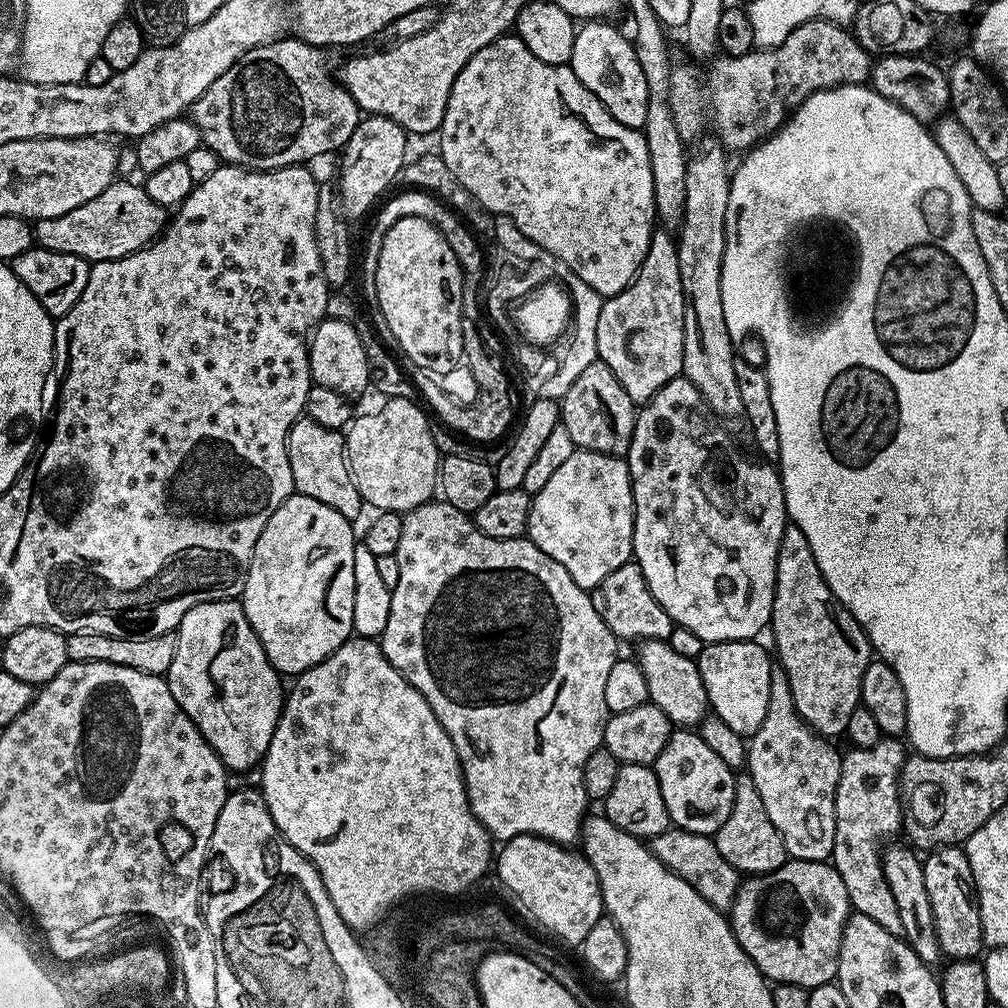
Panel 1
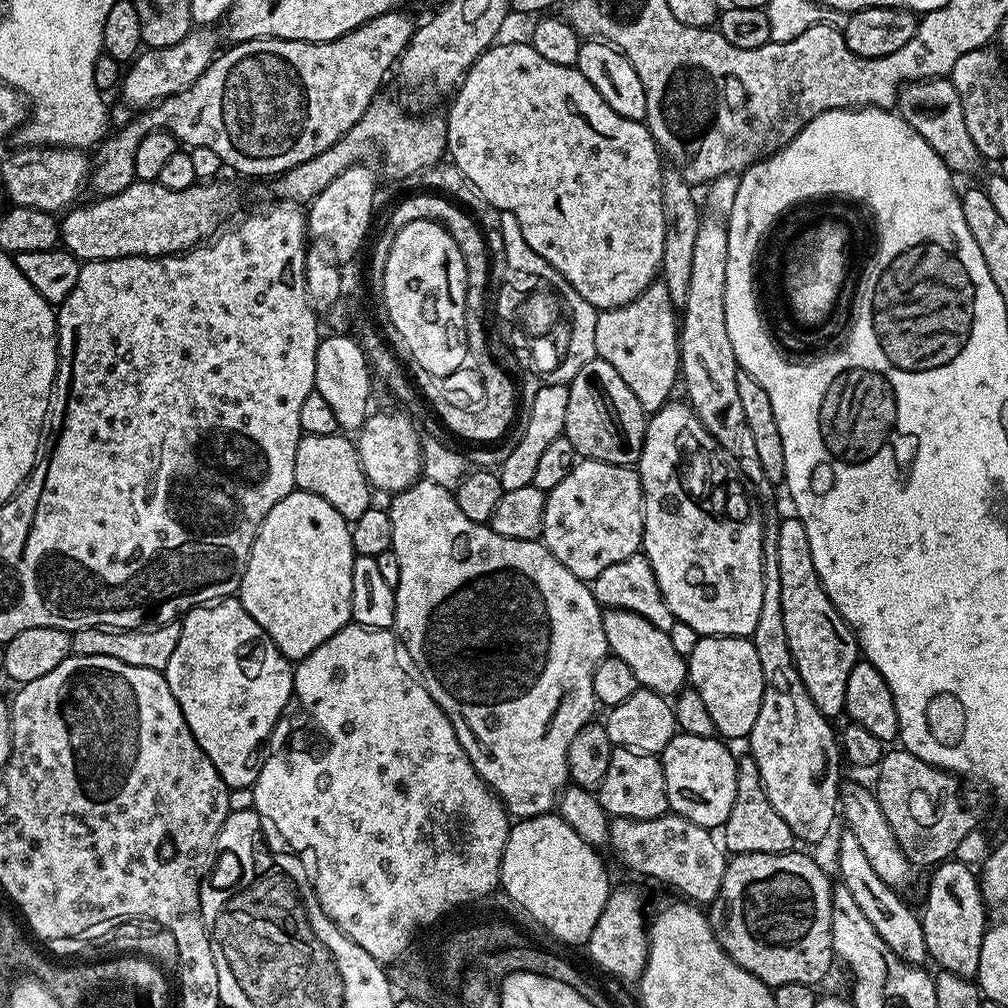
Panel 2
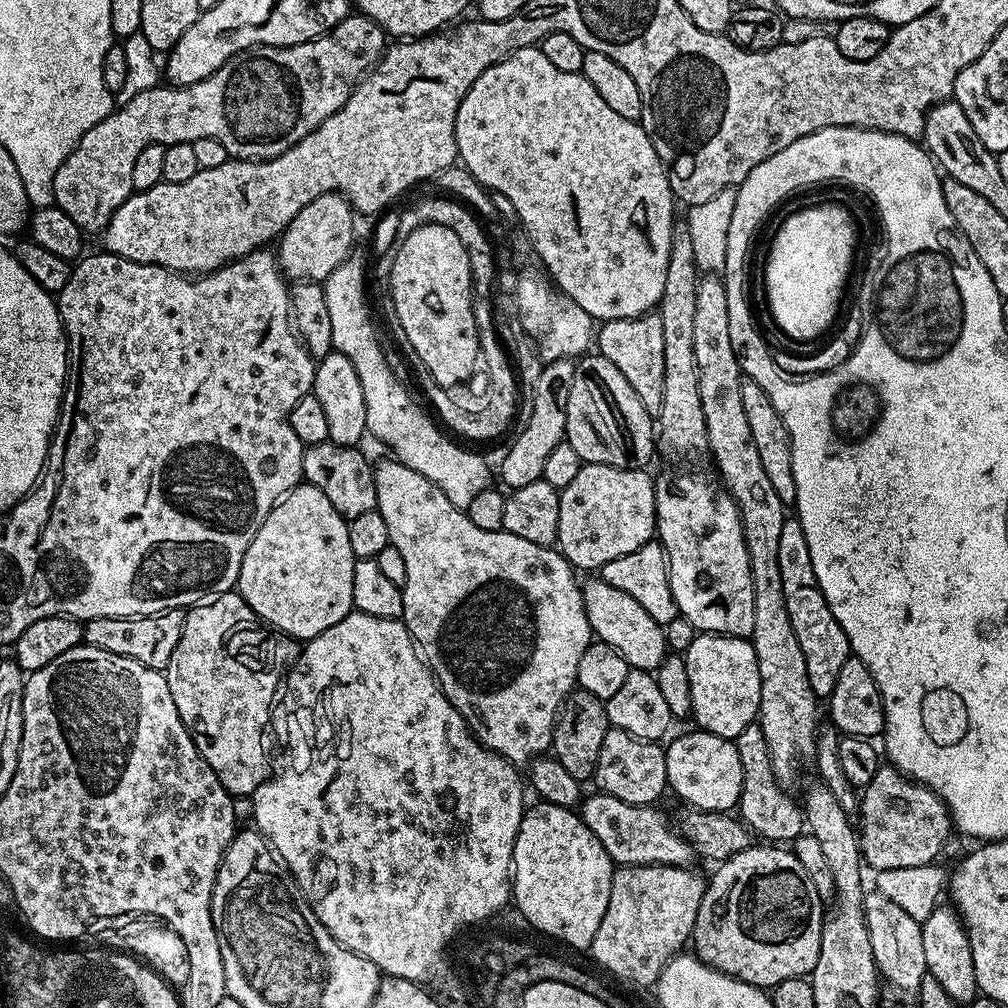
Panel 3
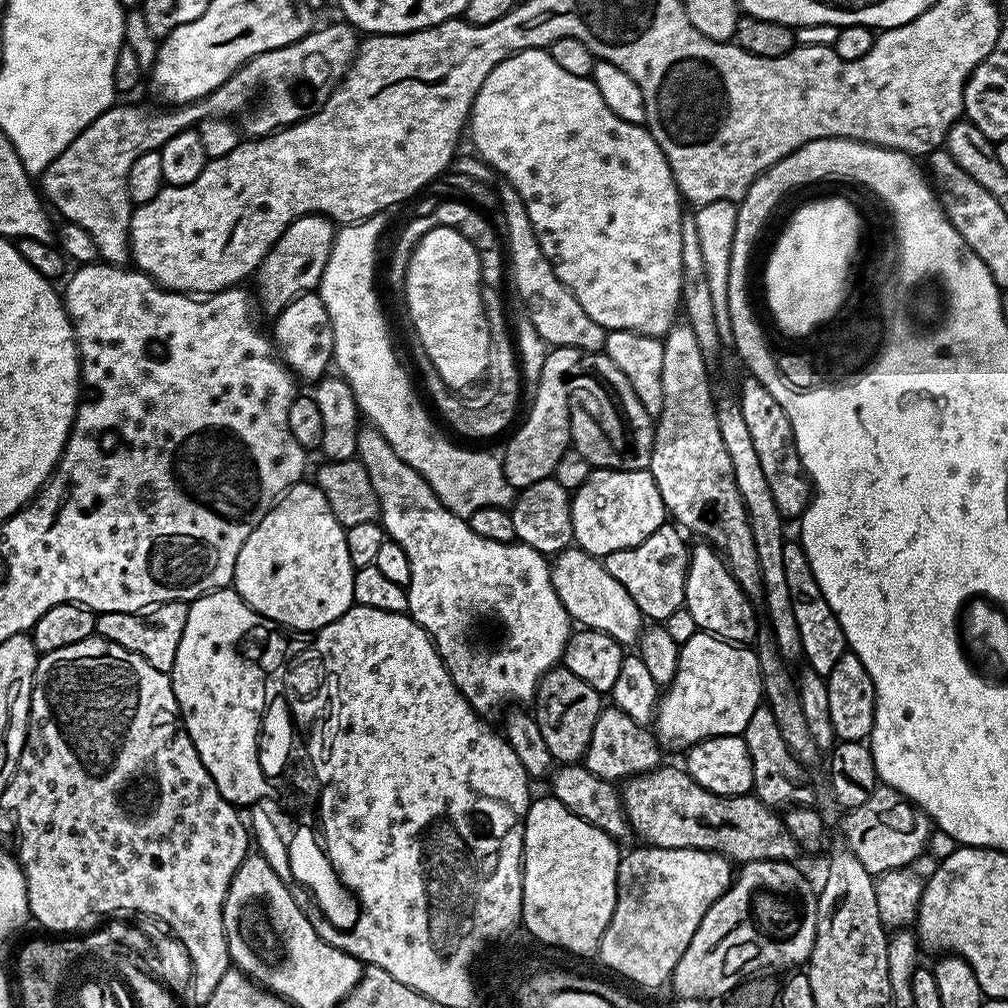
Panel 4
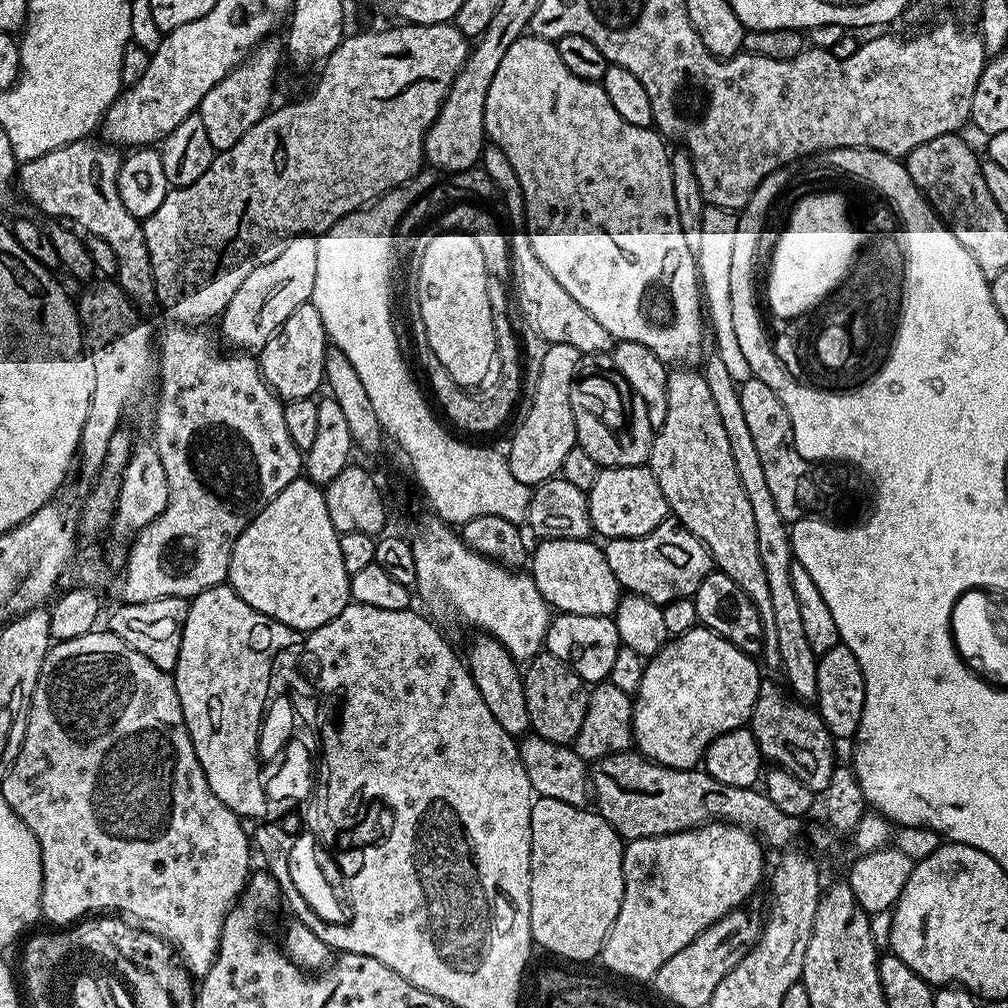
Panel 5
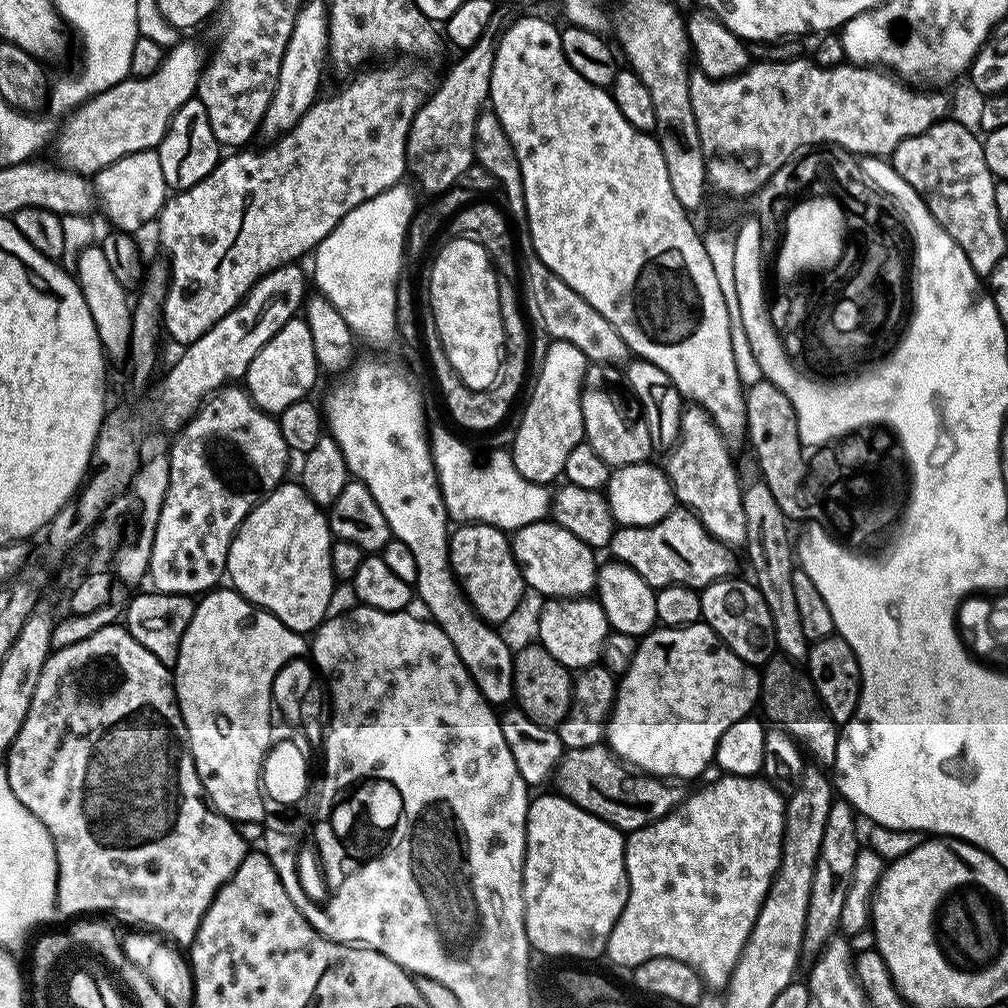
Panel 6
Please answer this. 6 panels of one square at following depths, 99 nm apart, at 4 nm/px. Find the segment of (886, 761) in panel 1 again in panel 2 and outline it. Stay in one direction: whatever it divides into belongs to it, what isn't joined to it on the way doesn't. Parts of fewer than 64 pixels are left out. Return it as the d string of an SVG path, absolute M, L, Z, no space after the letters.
M844 830L840 836L840 845L836 848L836 864L840 867L839 879L846 886L846 890L854 894L854 902L858 902L862 914L870 918L870 926L878 930L878 938L882 938L882 942L886 942L888 949L904 964L923 965L925 963L923 960L927 961L929 954L919 915L915 911L912 913L904 905L904 900L900 897L903 895L897 889L886 886L886 882L882 882L882 878L874 874L870 862L866 862L866 854L862 854L858 838L851 830Z

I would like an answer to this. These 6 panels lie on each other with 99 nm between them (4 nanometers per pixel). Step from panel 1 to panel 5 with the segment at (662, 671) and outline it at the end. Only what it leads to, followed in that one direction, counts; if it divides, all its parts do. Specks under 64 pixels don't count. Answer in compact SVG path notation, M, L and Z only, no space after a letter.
M540 540L537 548L530 552L530 575L538 586L542 598L557 613L590 614L591 616L612 616L620 604L622 589L614 578L614 570L610 570L610 562L606 562L606 554L598 543L586 540Z

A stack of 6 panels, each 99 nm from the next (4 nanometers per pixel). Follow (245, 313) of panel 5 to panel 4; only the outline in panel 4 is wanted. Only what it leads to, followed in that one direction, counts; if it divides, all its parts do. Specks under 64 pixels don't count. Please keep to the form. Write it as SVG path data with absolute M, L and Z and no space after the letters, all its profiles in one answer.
M315 214L298 218L290 222L290 226L286 226L282 238L274 242L274 246L254 273L254 281L256 280L254 296L255 299L256 296L260 299L260 308L268 318L275 318L290 301L301 296L303 292L319 289L336 233L333 221L327 216Z

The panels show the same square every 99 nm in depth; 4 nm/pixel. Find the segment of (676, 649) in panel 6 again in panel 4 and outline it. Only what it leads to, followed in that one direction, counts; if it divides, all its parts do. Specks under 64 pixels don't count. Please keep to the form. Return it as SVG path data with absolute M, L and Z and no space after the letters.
M697 630L690 642L680 645L676 677L663 689L656 708L654 732L661 745L687 750L711 736L738 736L746 730L750 714L762 704L760 663L751 647L730 640L721 640L711 632Z

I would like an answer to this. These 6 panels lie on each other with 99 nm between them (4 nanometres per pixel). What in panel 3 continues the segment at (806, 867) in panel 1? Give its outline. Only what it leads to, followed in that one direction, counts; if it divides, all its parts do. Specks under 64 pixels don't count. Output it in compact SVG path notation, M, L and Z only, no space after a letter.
M749 846L730 859L723 861L720 868L707 881L702 906L698 906L698 918L694 922L690 941L695 955L704 963L738 978L756 988L771 990L786 978L808 976L818 962L822 946L822 930L826 919L826 901L818 894L806 866L784 846Z

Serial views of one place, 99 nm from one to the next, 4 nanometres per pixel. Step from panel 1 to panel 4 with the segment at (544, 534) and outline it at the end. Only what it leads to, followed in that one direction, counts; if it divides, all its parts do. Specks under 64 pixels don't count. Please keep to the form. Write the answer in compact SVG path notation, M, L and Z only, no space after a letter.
M593 468L582 486L571 493L572 539L575 547L597 558L646 542L666 523L662 494L648 470Z

